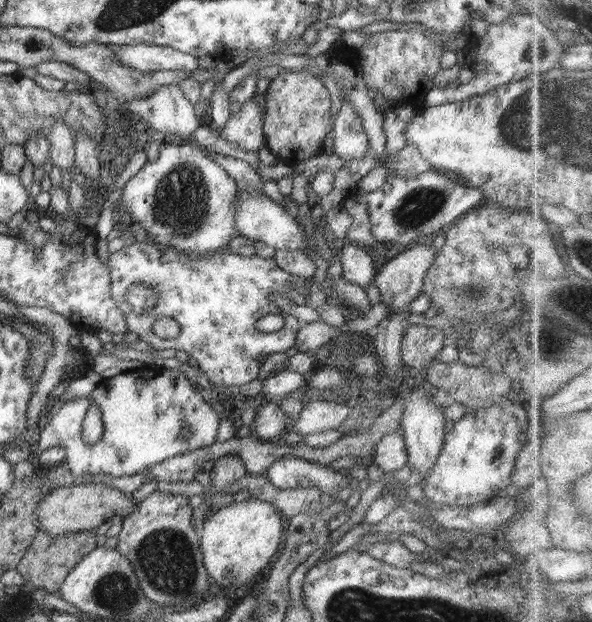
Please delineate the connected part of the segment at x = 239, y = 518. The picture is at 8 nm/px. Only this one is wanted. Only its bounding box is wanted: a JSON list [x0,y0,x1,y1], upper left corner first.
[198,497,286,588]

